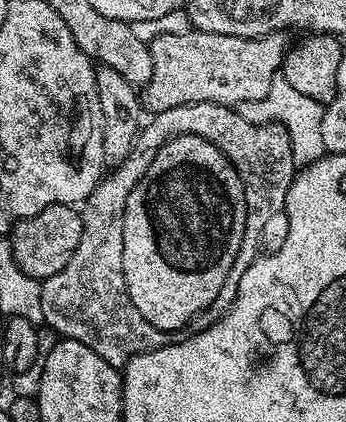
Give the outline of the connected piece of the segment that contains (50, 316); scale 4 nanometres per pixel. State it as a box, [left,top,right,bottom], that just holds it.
[41,174,161,369]

